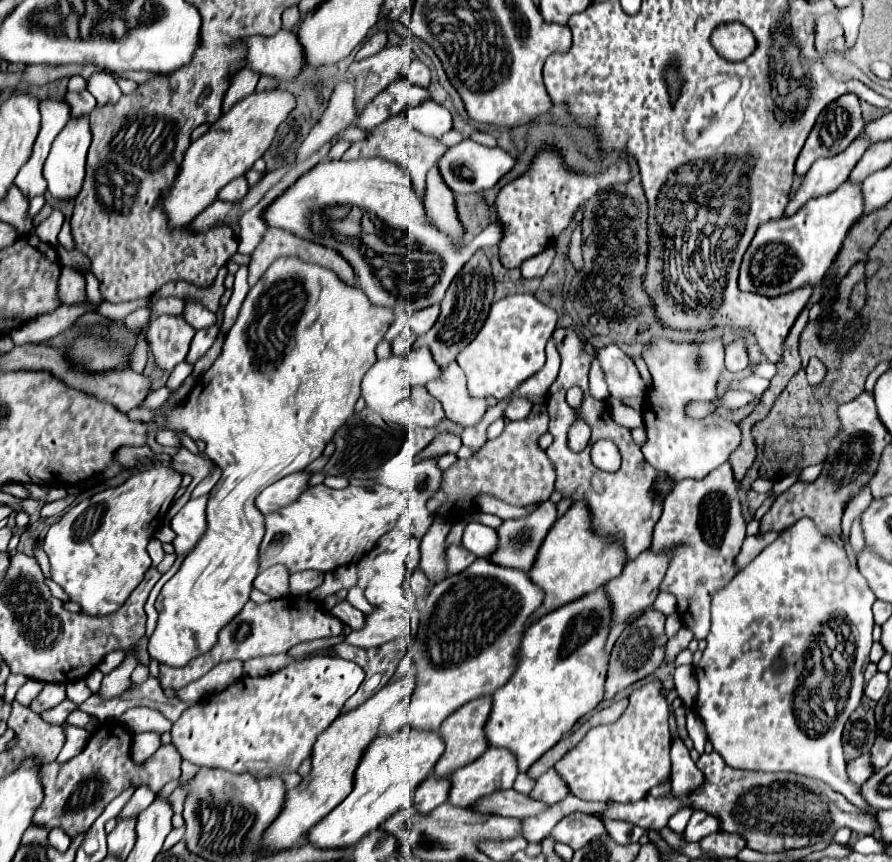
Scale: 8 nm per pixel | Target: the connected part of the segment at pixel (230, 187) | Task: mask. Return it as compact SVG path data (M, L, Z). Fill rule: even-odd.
M241 176L241 178L235 178L235 180L231 180L225 188L221 188L219 190L219 200L231 200L231 204L235 204L235 200L243 200L243 196L247 194L247 180L245 180L245 176Z

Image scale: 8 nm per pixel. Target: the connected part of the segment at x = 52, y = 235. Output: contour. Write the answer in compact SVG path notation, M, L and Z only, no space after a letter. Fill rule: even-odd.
M53 210L53 212L49 214L49 218L43 220L43 222L35 228L35 236L41 238L41 240L47 242L47 244L57 246L57 234L59 234L61 224L63 224L63 214L61 214L59 210Z

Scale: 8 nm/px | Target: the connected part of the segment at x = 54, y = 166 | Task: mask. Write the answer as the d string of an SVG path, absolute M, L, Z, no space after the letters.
M79 116L79 120L71 118L65 128L59 132L59 136L53 142L53 148L45 160L43 176L47 180L47 190L55 198L75 198L79 194L79 188L83 186L85 178L85 158L91 144L91 130L89 130L89 118Z

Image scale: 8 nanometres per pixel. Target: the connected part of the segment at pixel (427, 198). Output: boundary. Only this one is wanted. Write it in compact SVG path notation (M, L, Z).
M433 166L427 174L427 190L425 190L423 202L425 202L425 210L427 210L431 224L435 224L439 230L447 232L453 240L461 242L463 226L455 212L453 192L441 180L437 166Z

